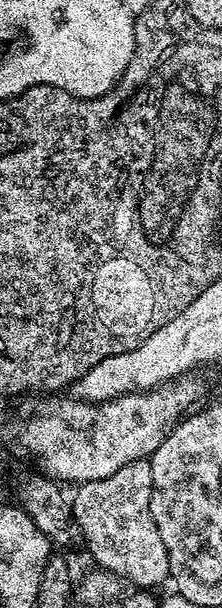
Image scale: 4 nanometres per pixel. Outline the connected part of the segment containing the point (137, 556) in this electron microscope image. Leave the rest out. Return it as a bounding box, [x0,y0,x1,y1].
[70,460,171,591]

